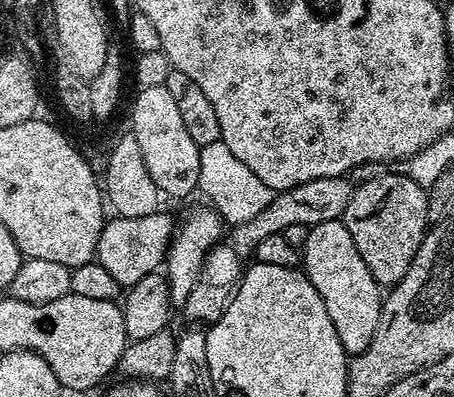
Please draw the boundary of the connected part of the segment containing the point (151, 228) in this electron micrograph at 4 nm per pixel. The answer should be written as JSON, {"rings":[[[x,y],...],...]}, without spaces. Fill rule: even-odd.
{"rings":[[[164,212],[136,218],[111,216],[103,223],[103,231],[95,249],[97,261],[109,271],[109,276],[117,280],[121,288],[130,288],[137,280],[156,273],[164,265],[167,249],[175,237],[177,222]]]}

